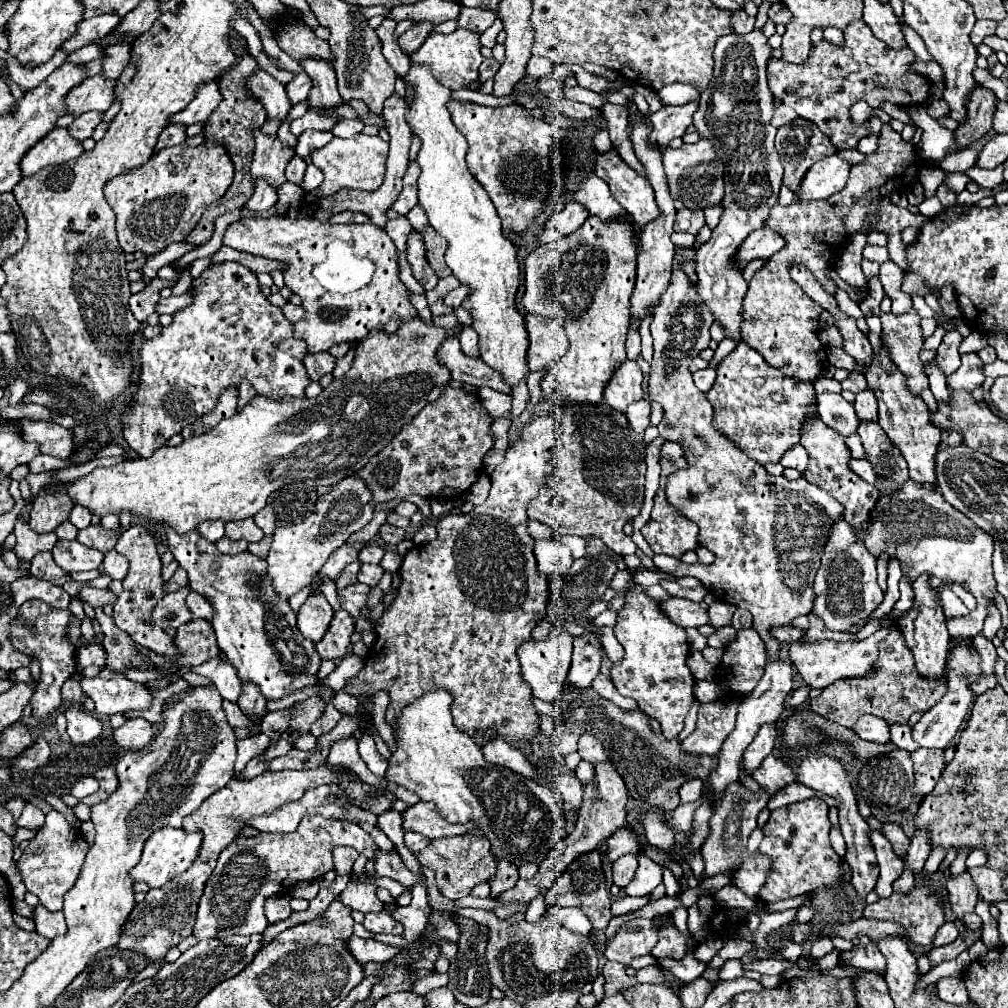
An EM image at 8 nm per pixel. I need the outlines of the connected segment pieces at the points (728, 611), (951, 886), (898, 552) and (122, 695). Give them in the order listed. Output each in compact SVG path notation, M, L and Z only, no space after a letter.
M716 600L716 602L708 608L708 614L710 614L710 624L714 624L716 628L722 628L722 626L728 626L728 624L730 624L732 614L734 614L734 606Z
M964 872L950 880L952 882L946 884L948 894L950 894L948 902L950 902L956 918L964 918L964 914L974 912L974 906L978 902L978 888L976 888L970 872Z
M908 480L898 496L880 498L872 510L870 530L860 532L860 540L874 556L880 556L882 550L896 556L902 564L902 572L908 574L910 580L916 580L920 574L930 574L964 584L974 594L978 606L968 616L948 620L948 632L952 636L976 636L982 632L988 614L988 600L996 592L996 580L992 576L994 538L960 510L950 506L936 488L918 486Z
M104 668L94 678L82 678L80 684L94 700L98 714L110 716L116 712L128 712L128 708L144 710L152 704L152 696L144 684L132 682L110 668Z

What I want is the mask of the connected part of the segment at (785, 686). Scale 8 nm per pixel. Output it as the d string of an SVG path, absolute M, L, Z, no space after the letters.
M782 644L782 650L780 650L780 660L778 662L772 662L768 660L766 664L766 672L762 676L762 680L758 682L756 690L752 694L748 694L740 708L738 708L738 720L736 720L736 728L732 730L732 734L726 738L718 758L718 768L712 770L710 774L710 792L714 792L714 796L722 796L722 792L726 790L726 786L730 782L736 782L738 780L738 760L742 758L746 746L752 742L752 736L758 732L758 728L762 724L770 724L770 722L776 722L778 716L782 714L782 704L784 704L784 698L788 696L788 692L792 690L792 664L790 664L790 658L788 658L788 644Z

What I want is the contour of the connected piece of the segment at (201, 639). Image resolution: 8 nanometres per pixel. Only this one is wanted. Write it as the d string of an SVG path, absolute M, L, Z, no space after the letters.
M190 620L190 624L184 624L178 628L174 642L178 646L182 654L182 658L176 660L176 664L184 670L184 668L192 668L198 666L202 662L206 662L208 658L218 656L218 644L214 640L214 630L210 626L210 622L206 620Z

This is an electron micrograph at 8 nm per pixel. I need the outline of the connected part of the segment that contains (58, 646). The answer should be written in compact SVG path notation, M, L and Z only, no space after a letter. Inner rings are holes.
M30 600L20 608L20 616L14 620L14 624L10 628L12 646L16 650L26 650L26 654L32 652L38 658L38 662L42 664L40 682L30 700L32 716L36 716L36 718L48 716L62 706L60 690L62 690L64 682L76 672L76 648L70 648L70 642L66 640L66 628L70 628L70 620L74 620L70 610L58 610L58 608L46 606L42 600ZM30 624L34 624L34 630L28 628Z

